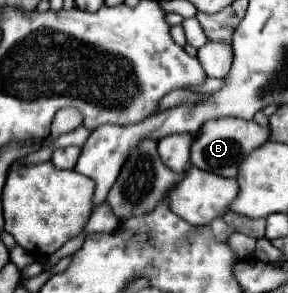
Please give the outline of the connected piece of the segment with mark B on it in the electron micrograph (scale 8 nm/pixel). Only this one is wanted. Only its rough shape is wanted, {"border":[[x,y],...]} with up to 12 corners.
{"border":[[217,118],[201,126],[191,164],[225,178],[269,140],[253,120]]}

